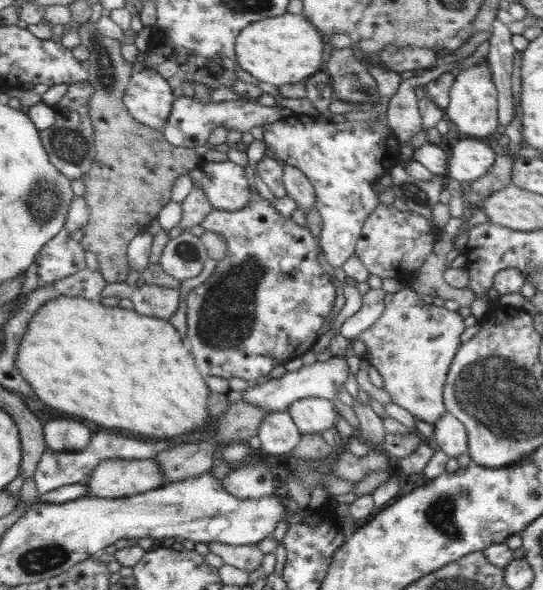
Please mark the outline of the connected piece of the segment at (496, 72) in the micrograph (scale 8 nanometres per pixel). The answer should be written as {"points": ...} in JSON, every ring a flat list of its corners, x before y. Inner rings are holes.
{"points":[[499,18,493,20,490,29,488,66,496,87,498,99,498,121,501,131,514,119,513,94,511,93,511,72,513,55,512,34,507,24]]}

